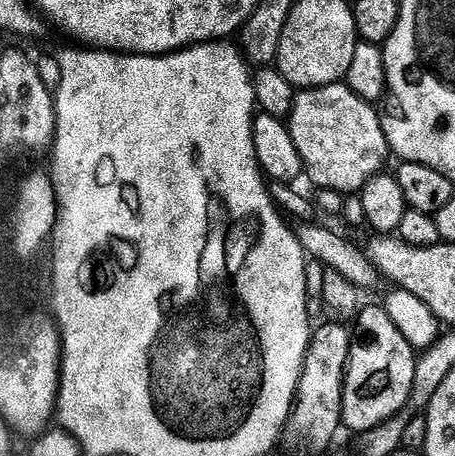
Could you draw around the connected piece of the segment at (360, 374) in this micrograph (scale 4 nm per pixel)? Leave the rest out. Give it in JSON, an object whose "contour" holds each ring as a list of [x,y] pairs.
{"contour":[[[365,306],[354,325],[354,342],[350,349],[348,368],[344,374],[342,393],[343,426],[353,433],[369,431],[390,417],[401,414],[410,401],[414,389],[414,369],[417,352],[398,331],[383,306]]]}

